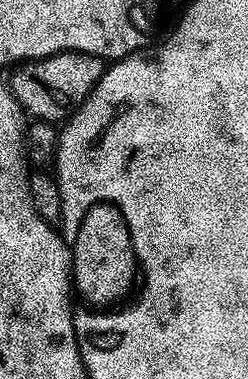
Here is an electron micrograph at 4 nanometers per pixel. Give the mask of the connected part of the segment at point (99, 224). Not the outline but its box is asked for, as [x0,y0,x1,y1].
[72,202,138,310]

